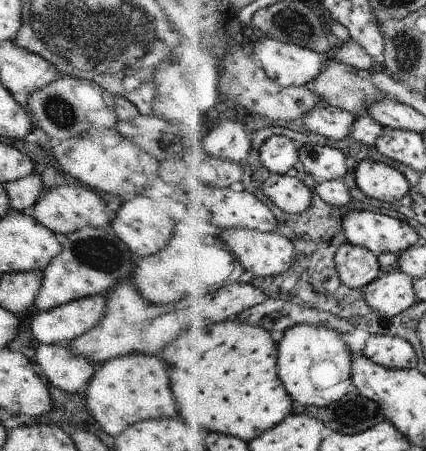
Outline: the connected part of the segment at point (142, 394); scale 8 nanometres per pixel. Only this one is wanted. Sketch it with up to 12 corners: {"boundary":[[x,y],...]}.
{"boundary":[[119,355],[83,389],[109,435],[175,418],[161,356]]}

